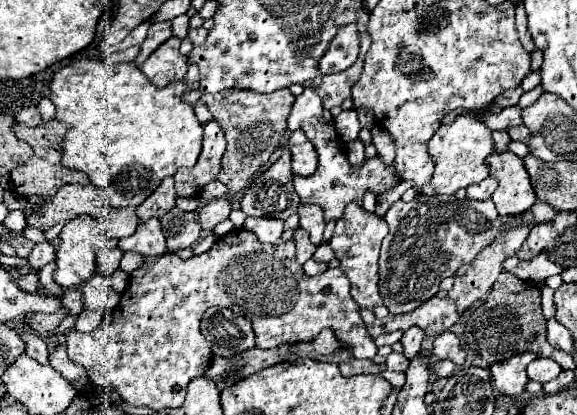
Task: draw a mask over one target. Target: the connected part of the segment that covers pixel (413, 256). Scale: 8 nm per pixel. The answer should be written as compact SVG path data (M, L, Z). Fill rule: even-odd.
M418 194L412 202L402 200L394 202L386 212L384 220L388 222L390 234L384 238L380 250L380 294L384 294L384 306L390 310L390 314L404 314L418 308L428 298L432 298L438 292L440 280L452 276L462 264L472 262L482 248L490 246L502 234L504 226L522 222L522 214L500 216L492 200L476 202L476 200L458 200L456 196Z

